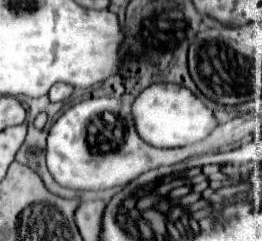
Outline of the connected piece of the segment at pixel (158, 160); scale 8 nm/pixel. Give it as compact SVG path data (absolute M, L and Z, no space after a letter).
M90 98L66 110L48 134L48 170L58 184L74 190L108 190L124 186L156 166L170 166L186 158L207 153L200 143L172 150L154 148L136 134L130 110L120 106L118 98Z

